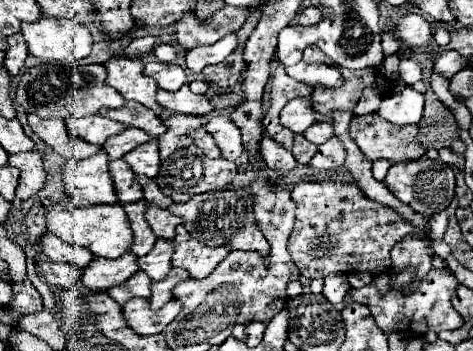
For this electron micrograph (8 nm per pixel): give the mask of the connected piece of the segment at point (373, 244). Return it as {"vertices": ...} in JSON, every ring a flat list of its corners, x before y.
{"vertices":[[299,182,291,192,297,204,297,218,287,242,287,250,299,272,313,280,335,272,383,274,391,268,389,252,405,236,427,238,425,230,415,228,397,210,369,200,351,182]]}

